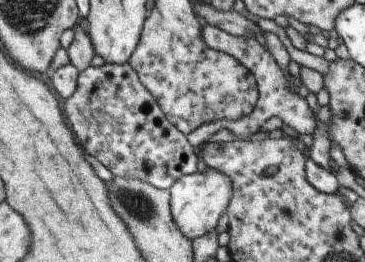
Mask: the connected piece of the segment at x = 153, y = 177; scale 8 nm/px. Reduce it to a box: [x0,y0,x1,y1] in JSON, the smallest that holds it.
[65,64,198,191]

